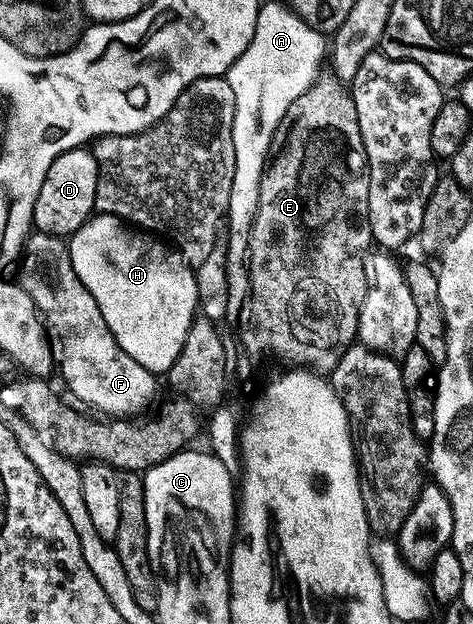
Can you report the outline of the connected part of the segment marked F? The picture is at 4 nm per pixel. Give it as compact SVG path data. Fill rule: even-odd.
M41 232L33 236L34 242L26 246L16 282L45 317L47 314L54 318L58 314L58 326L66 333L62 342L62 378L67 388L80 401L103 410L98 411L103 415L141 415L141 410L154 398L155 375L148 368L136 364L136 360L132 360L132 356L118 346L116 336L112 336L100 312L100 304L96 304L92 292L84 288L72 268L67 243L61 237Z

